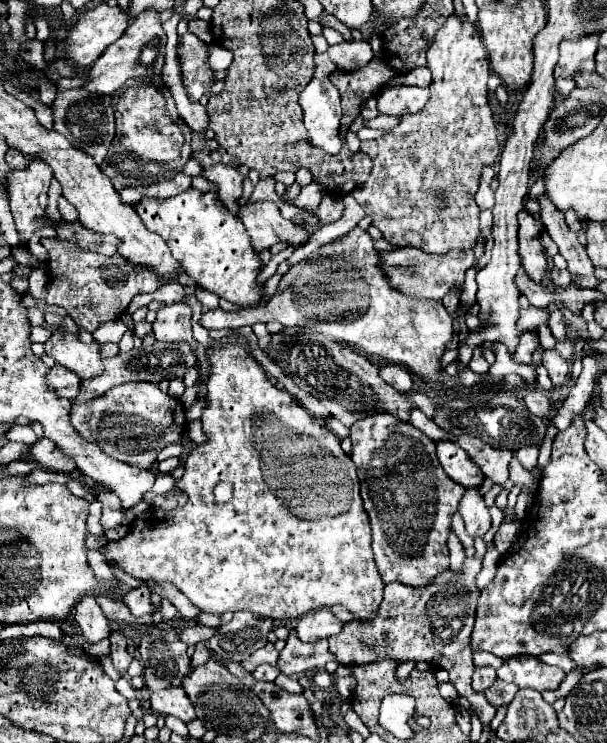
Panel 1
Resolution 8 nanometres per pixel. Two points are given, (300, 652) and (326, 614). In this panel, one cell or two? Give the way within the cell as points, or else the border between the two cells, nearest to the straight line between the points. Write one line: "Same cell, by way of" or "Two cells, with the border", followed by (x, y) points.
Two cells, with the border (293, 626), (297, 631), (298, 637), (304, 643), (315, 643), (319, 640), (328, 638)

